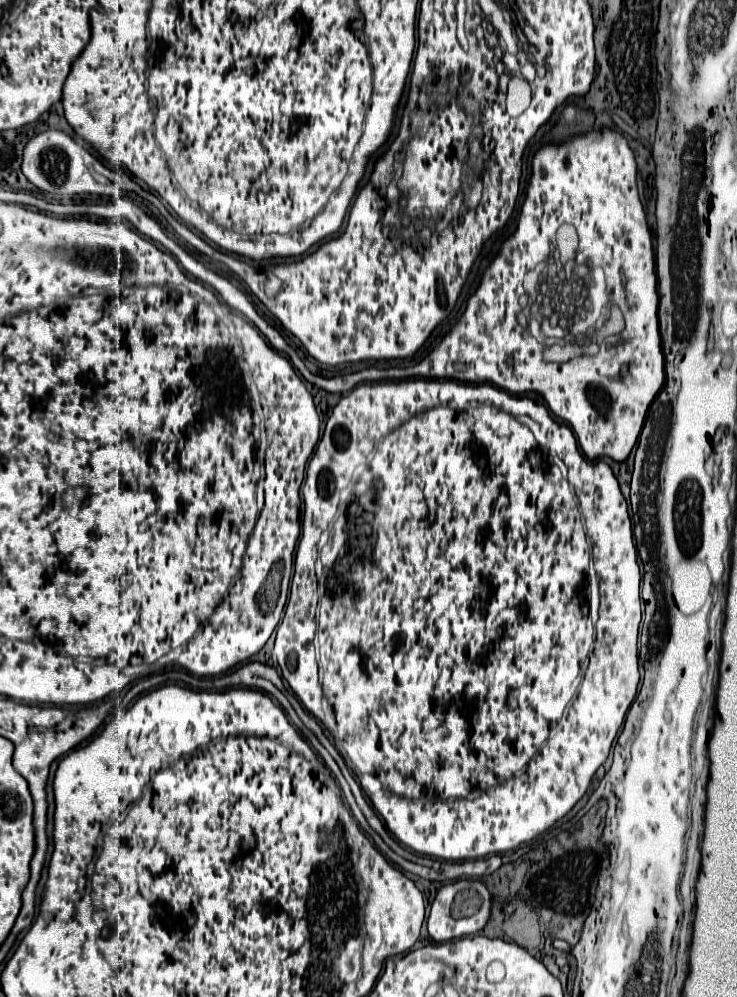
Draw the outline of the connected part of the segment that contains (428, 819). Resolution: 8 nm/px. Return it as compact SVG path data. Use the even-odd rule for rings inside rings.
M416 378L414 380L400 380L400 382L366 382L366 384L356 386L348 396L344 396L334 406L332 416L326 422L324 436L318 442L318 446L314 450L314 456L308 462L306 480L302 484L302 500L304 500L302 536L300 536L298 550L296 550L296 560L294 560L294 578L292 578L292 586L290 586L290 598L288 598L286 608L284 608L284 618L278 624L278 634L276 634L274 642L274 656L278 660L278 666L282 670L284 680L290 684L294 694L300 698L302 706L314 718L318 718L318 722L334 736L334 746L340 750L346 765L359 780L361 788L366 796L370 798L374 810L382 816L386 828L394 834L394 838L400 844L408 846L410 850L414 850L418 854L426 854L426 856L434 856L434 858L442 858L442 860L474 860L474 858L484 858L484 856L490 856L490 854L502 854L502 852L508 852L508 850L516 850L522 842L530 842L532 838L536 838L538 834L542 834L550 826L554 826L586 794L594 772L606 762L610 746L612 746L620 726L624 724L624 718L626 718L626 712L628 712L630 704L634 702L636 686L638 686L638 680L640 680L636 638L638 638L638 626L640 626L640 614L642 614L640 612L642 602L640 602L640 592L638 592L642 576L640 576L640 566L638 566L638 560L636 560L636 548L634 548L634 542L632 542L632 524L630 524L630 516L628 516L628 506L626 506L626 500L624 500L624 496L620 492L618 480L614 478L610 466L606 462L602 462L602 460L588 460L580 452L570 428L566 424L554 420L548 408L526 396L512 395L492 384L474 385L456 380L436 380L434 378ZM376 516L390 518L390 522L388 524L376 524L376 520L380 520ZM317 560L322 562L322 576L318 578L318 583L317 574L314 572L314 562Z

